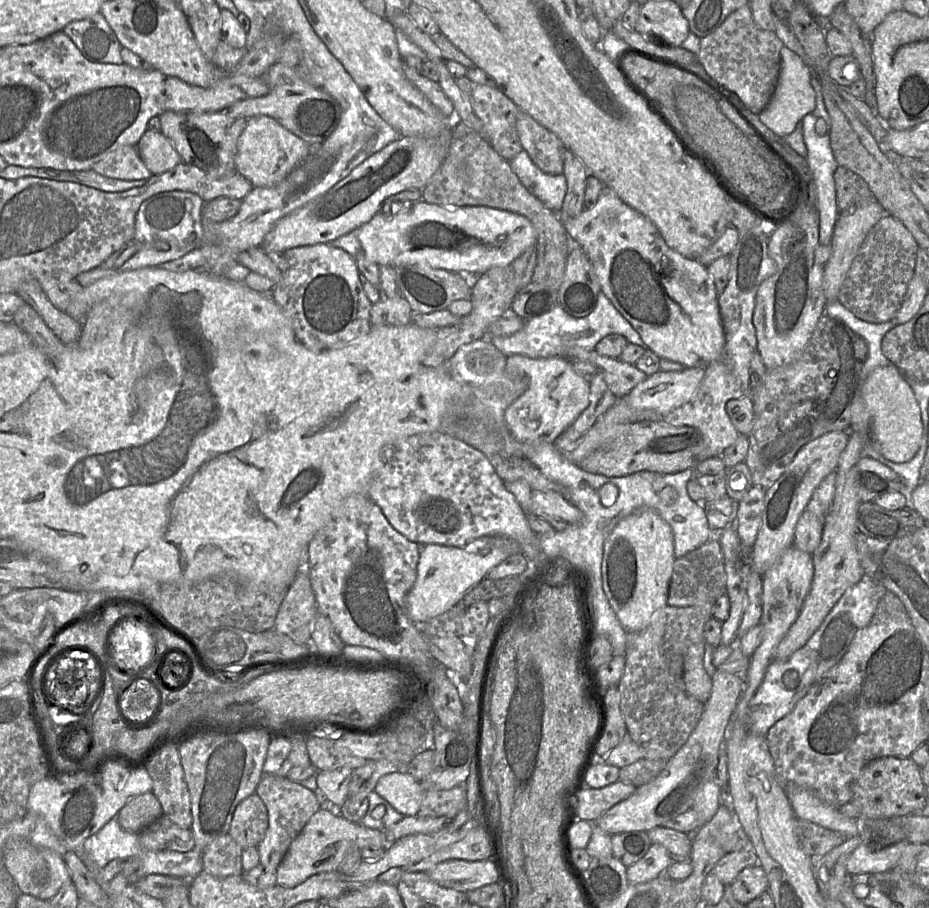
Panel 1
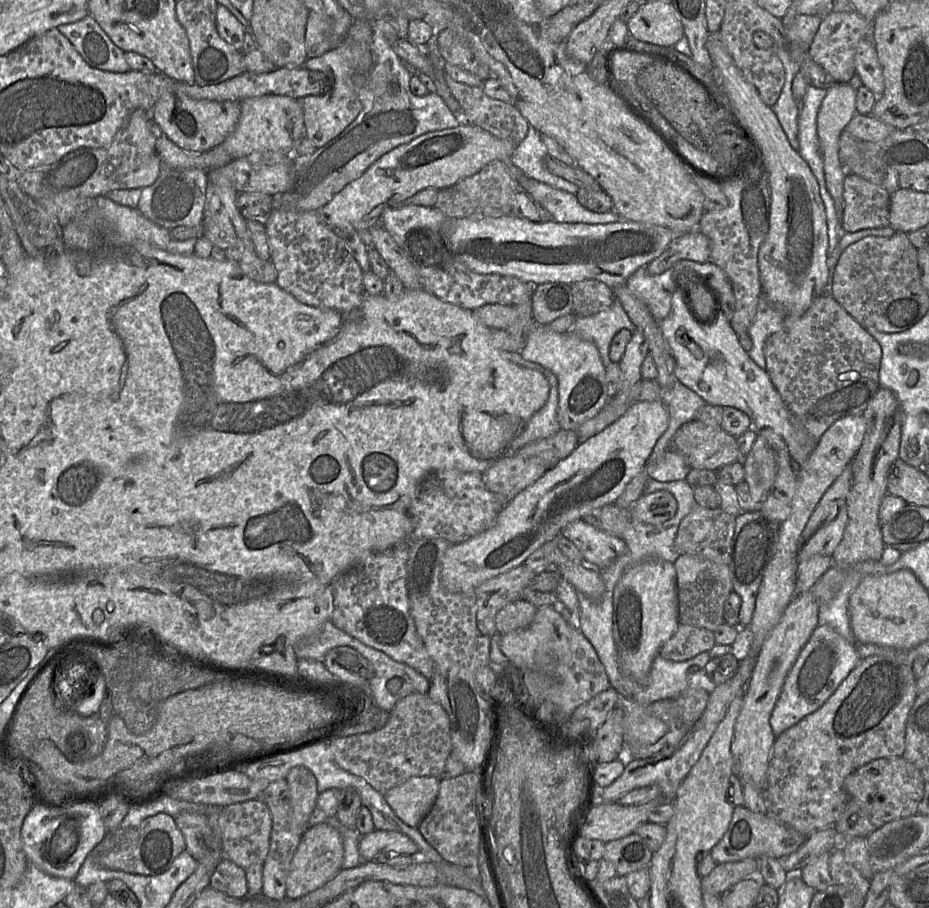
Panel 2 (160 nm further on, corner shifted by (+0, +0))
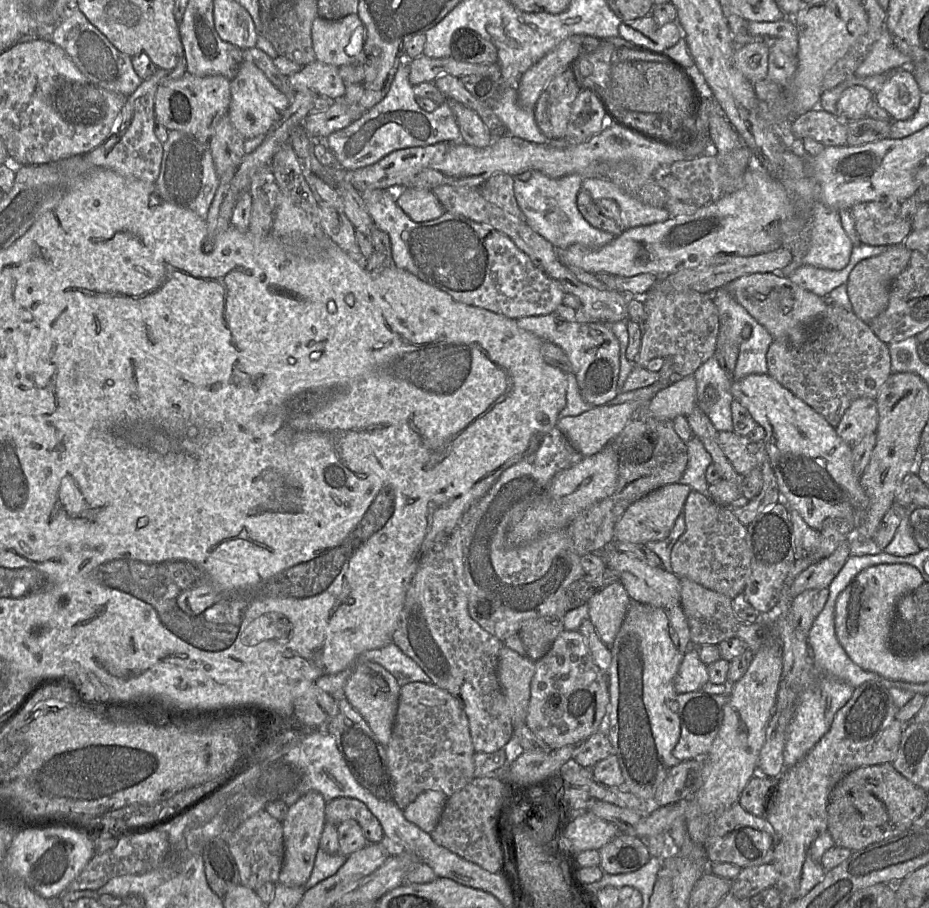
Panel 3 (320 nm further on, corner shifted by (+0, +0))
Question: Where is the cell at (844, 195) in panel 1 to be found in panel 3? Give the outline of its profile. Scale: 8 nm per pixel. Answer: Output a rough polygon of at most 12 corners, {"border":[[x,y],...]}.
{"border":[[881,201],[851,207],[863,244],[898,245],[911,222]]}

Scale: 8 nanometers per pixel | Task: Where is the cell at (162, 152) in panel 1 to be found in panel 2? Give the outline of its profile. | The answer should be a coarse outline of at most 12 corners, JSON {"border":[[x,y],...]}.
{"border":[[264,95],[240,102],[223,143],[188,152],[165,134],[161,164],[210,170],[253,154],[291,155],[304,137],[296,98]]}

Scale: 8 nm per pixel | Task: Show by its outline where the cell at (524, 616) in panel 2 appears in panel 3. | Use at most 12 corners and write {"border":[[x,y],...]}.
{"border":[[562,618],[525,621],[518,635],[526,656],[547,654],[563,631]]}

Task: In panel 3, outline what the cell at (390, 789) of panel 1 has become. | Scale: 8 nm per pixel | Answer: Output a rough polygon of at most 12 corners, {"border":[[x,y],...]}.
{"border":[[425,791],[403,810],[408,821],[430,834],[447,798]]}

